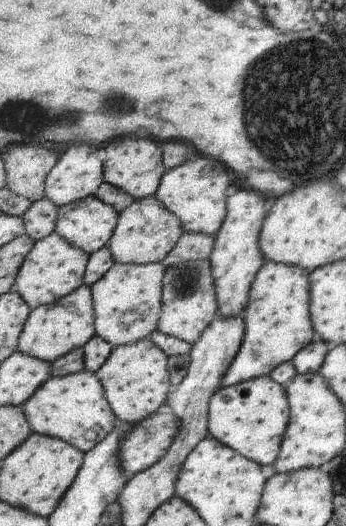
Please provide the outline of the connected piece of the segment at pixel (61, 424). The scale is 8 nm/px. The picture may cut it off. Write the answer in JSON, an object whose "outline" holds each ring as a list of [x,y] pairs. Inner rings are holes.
{"outline":[[[85,369],[82,373],[70,374],[66,377],[53,377],[45,386],[34,394],[22,410],[33,428],[33,433],[58,438],[86,454],[103,442],[115,429],[123,426],[111,410],[105,396],[105,388],[96,373]],[[88,430],[97,433],[95,440],[88,440],[84,434]]]}

